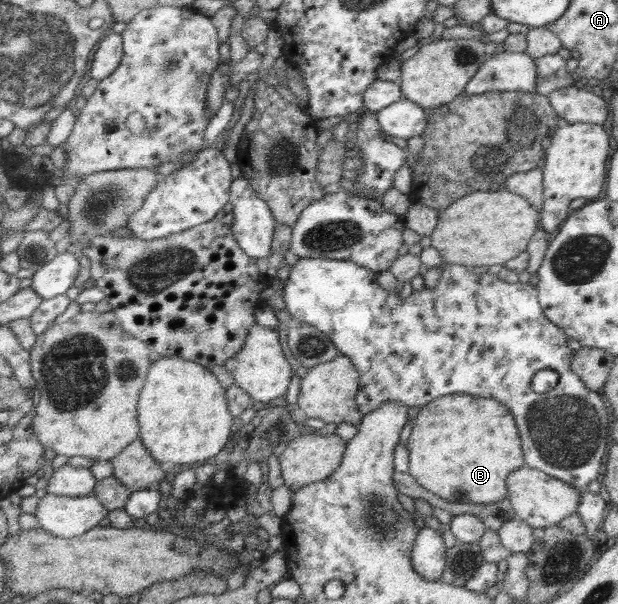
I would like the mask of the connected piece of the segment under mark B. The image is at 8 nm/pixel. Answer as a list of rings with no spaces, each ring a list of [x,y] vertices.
[[[450,395],[438,398],[424,407],[414,420],[407,448],[410,452],[410,474],[428,490],[452,502],[490,504],[509,498],[509,476],[527,462],[523,438],[510,407],[494,398],[475,395]]]

